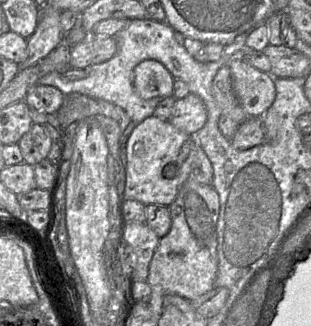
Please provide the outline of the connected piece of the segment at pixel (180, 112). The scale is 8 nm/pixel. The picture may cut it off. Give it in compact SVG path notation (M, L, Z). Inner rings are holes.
M190 93L183 99L176 99L168 121L177 129L190 134L196 133L205 125L207 110L203 101Z

